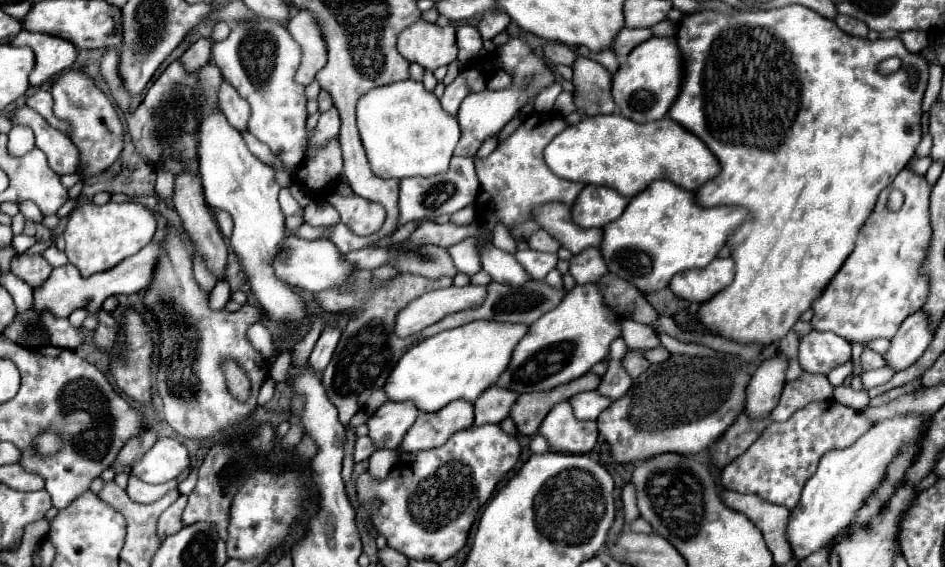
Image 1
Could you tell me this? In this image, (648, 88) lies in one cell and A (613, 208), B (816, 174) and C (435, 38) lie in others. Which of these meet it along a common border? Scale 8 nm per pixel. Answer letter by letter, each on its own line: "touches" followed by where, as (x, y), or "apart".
A: apart
B: touches (682, 72)
C: apart

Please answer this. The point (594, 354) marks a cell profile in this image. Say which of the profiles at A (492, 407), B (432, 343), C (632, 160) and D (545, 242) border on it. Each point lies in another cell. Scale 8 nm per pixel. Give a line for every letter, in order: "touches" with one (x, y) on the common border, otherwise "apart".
A: touches (506, 389)
B: touches (510, 356)
C: apart
D: apart

